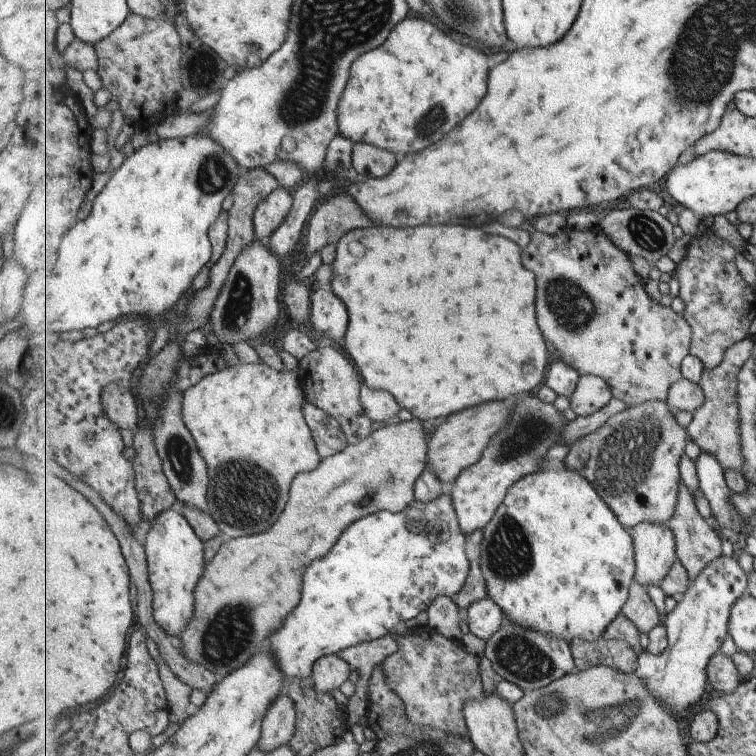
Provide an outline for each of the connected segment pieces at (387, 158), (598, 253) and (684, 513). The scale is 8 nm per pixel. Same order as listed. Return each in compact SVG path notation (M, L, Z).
M355 143L352 164L357 173L385 176L395 168L397 156L374 145Z
M601 227L590 229L589 231L573 232L573 240L571 240L571 232L560 236L547 235L543 232L533 230L532 240L529 246L522 252L523 262L527 264L527 269L531 270L538 281L538 304L537 312L539 312L539 326L541 326L542 334L547 338L551 347L555 348L559 353L559 359L565 361L579 375L594 375L603 378L612 389L612 396L623 400L627 405L634 406L651 401L667 402L670 389L673 384L682 380L682 363L688 355L690 355L690 347L693 343L694 329L689 325L688 320L681 313L675 312L673 308L663 306L655 301L653 297L647 293L645 280L635 271L634 262L631 256L623 251L617 244L607 237L607 234L601 230Z
M682 484L679 492L678 508L675 515L671 518L668 526L676 535L678 545L678 561L683 564L687 570L690 581L695 581L705 568L708 568L715 560L718 560L723 554L723 541L720 534L715 531L708 523L707 519L699 514L695 500L689 493L689 490Z

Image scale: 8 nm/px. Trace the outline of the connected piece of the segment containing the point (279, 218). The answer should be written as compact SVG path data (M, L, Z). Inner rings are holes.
M281 185L258 206L254 216L255 238L267 242L285 223L294 207L294 189Z

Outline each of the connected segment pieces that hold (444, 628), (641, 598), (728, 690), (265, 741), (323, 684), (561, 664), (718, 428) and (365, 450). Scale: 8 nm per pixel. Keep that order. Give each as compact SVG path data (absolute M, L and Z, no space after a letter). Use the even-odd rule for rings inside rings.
M446 595L436 599L428 608L429 628L442 634L447 639L460 641L463 638L461 632L461 620L465 617L463 609L457 601Z
M636 581L630 587L630 596L622 613L637 626L641 633L647 634L660 626L664 618L663 614L659 614L646 586Z
M718 653L707 670L712 692L731 694L742 684L740 673L731 657Z
M288 692L279 694L279 700L275 700L275 706L271 706L271 710L267 712L267 718L263 720L259 750L275 752L277 748L290 743L296 734L298 718L296 708L297 702L289 696Z
M333 654L318 661L312 673L316 688L324 694L338 689L343 682L349 681L352 667L339 655Z
M510 617L506 618L503 627L485 643L484 656L492 663L497 679L519 686L524 693L549 687L555 680L578 670L571 642L522 626Z
M750 336L730 349L724 362L715 369L705 368L701 389L705 399L702 408L694 414L688 426L692 441L700 451L714 455L724 470L741 471L744 466L745 454L742 452L741 409L738 406L738 376L747 360L751 359L755 347L755 337Z
M417 418L397 423L382 424L361 443L349 444L340 454L323 459L315 471L300 474L299 480L296 478L291 486L291 504L287 504L287 512L283 512L275 528L263 534L233 538L221 546L217 556L207 564L203 580L197 582L195 620L191 620L187 630L179 636L186 659L211 671L217 682L238 671L269 645L271 636L279 628L283 628L286 617L302 602L302 579L308 565L325 557L352 523L380 511L401 513L416 502L416 484L428 466L429 432ZM227 624L235 624L235 628L227 630Z

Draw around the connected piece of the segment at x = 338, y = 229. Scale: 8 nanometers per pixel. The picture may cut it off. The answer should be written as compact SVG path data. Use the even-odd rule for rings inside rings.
M346 192L330 198L321 205L309 220L305 254L309 257L322 251L329 244L337 244L353 228L369 228L373 222L353 202Z

